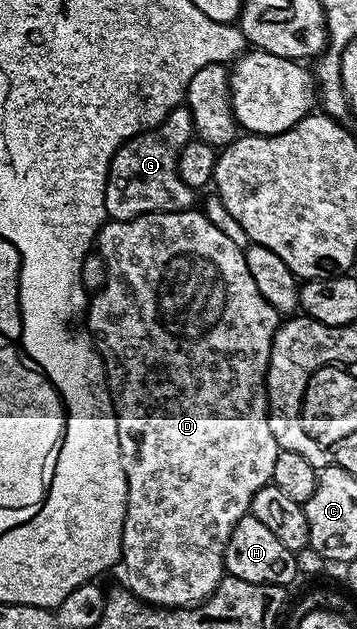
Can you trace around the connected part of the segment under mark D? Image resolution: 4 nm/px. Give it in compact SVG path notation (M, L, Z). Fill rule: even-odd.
M194 208L191 210L180 210L179 212L163 212L162 214L138 214L136 218L123 220L122 222L106 221L105 225L101 227L101 231L97 233L95 250L105 262L107 280L105 281L105 287L96 291L87 302L87 305L89 304L89 314L87 310L87 329L89 335L93 338L93 345L96 346L98 352L101 353L101 363L105 365L105 376L109 379L109 392L113 396L113 414L117 418L117 427L119 428L119 448L121 449L121 459L123 460L123 472L127 476L127 484L129 485L129 491L127 492L127 516L123 524L123 540L121 541L120 565L122 567L125 566L124 585L139 601L147 602L149 605L158 608L188 608L190 606L196 606L197 603L205 601L206 598L210 598L215 592L215 588L227 574L224 564L224 550L228 541L231 540L232 530L241 517L250 513L252 497L255 496L261 488L272 483L273 473L275 472L275 456L279 449L275 435L271 433L269 397L267 396L267 388L265 387L265 377L267 376L269 361L271 360L271 344L273 343L273 337L279 325L279 312L274 306L267 304L267 300L263 300L263 296L259 293L255 279L251 276L251 271L247 269L244 249L242 249L240 245L237 247L237 242L231 235L224 234L211 219L204 218L199 210L200 209Z

